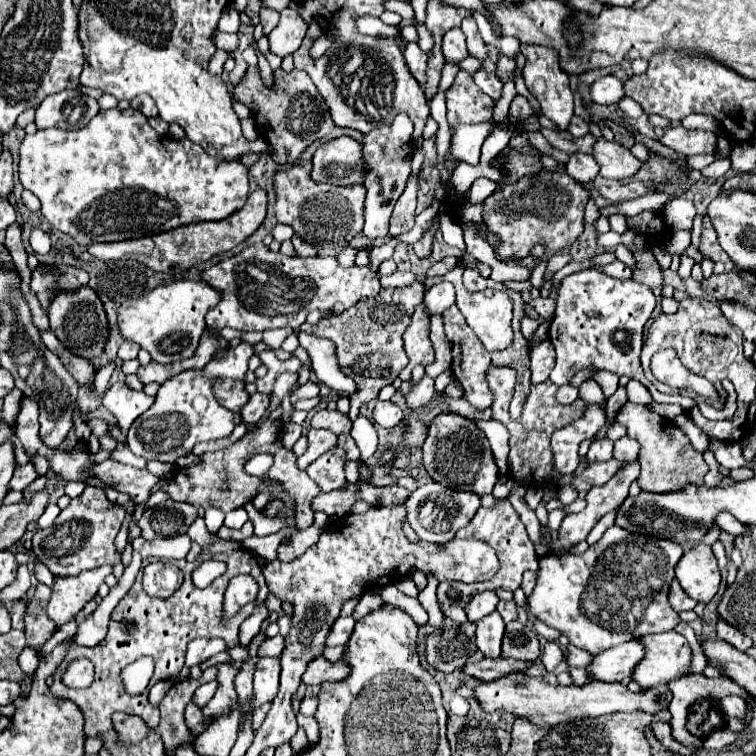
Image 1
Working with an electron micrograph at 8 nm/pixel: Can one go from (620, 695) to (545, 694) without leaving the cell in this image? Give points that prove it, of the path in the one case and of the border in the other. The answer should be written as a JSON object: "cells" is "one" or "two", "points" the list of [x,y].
{"cells":"one","points":[[583,696]]}

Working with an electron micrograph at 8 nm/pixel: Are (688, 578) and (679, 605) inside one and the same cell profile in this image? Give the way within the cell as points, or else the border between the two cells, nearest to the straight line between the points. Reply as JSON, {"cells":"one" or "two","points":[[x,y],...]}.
{"cells":"two","points":[[675,580],[679,582],[681,589],[691,599],[694,599],[696,602],[698,602]]}

